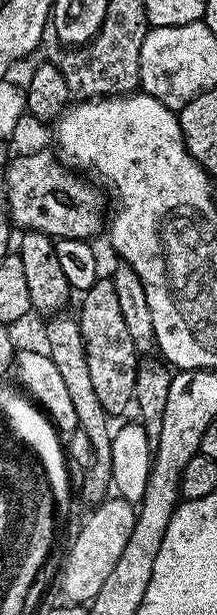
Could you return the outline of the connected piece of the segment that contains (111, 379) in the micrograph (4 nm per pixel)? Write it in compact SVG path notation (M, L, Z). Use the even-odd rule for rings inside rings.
M99 279L89 289L84 290L81 301L81 334L87 351L87 368L91 374L91 384L95 387L95 396L108 415L121 413L134 404L135 383L139 354L135 343L131 343L131 334L127 332L127 323L123 320L123 310L119 307L119 294L115 291L112 279Z

